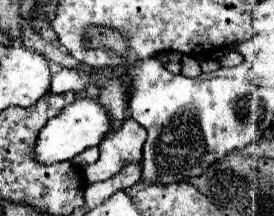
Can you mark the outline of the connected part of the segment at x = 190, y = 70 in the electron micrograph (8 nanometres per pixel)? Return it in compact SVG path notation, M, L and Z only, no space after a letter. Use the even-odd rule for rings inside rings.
M181 54L181 64L183 64L183 70L181 70L181 72L183 72L185 76L195 78L195 76L199 76L199 74L201 74L201 58Z

